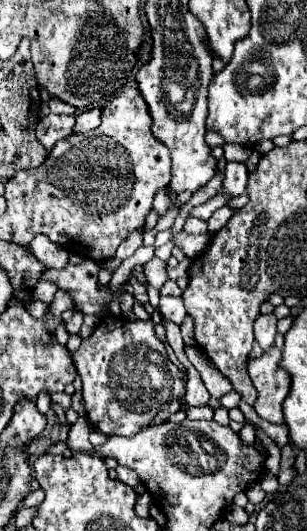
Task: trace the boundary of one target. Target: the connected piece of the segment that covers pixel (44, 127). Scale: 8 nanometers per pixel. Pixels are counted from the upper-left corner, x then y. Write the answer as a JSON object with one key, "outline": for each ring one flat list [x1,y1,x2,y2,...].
{"outline":[[50,113,40,119,40,123,36,127,36,137,50,151,56,141,60,141,72,133,74,123,76,123,74,115,52,115]]}

